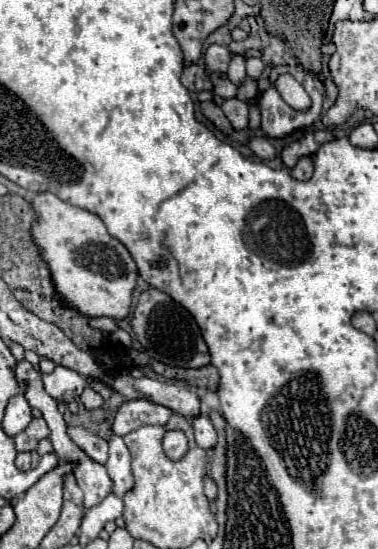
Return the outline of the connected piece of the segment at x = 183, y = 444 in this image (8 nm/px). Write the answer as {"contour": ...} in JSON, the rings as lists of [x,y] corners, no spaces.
{"contour":[[[168,431],[163,438],[163,449],[167,457],[179,459],[189,450],[188,441],[182,431]]]}

